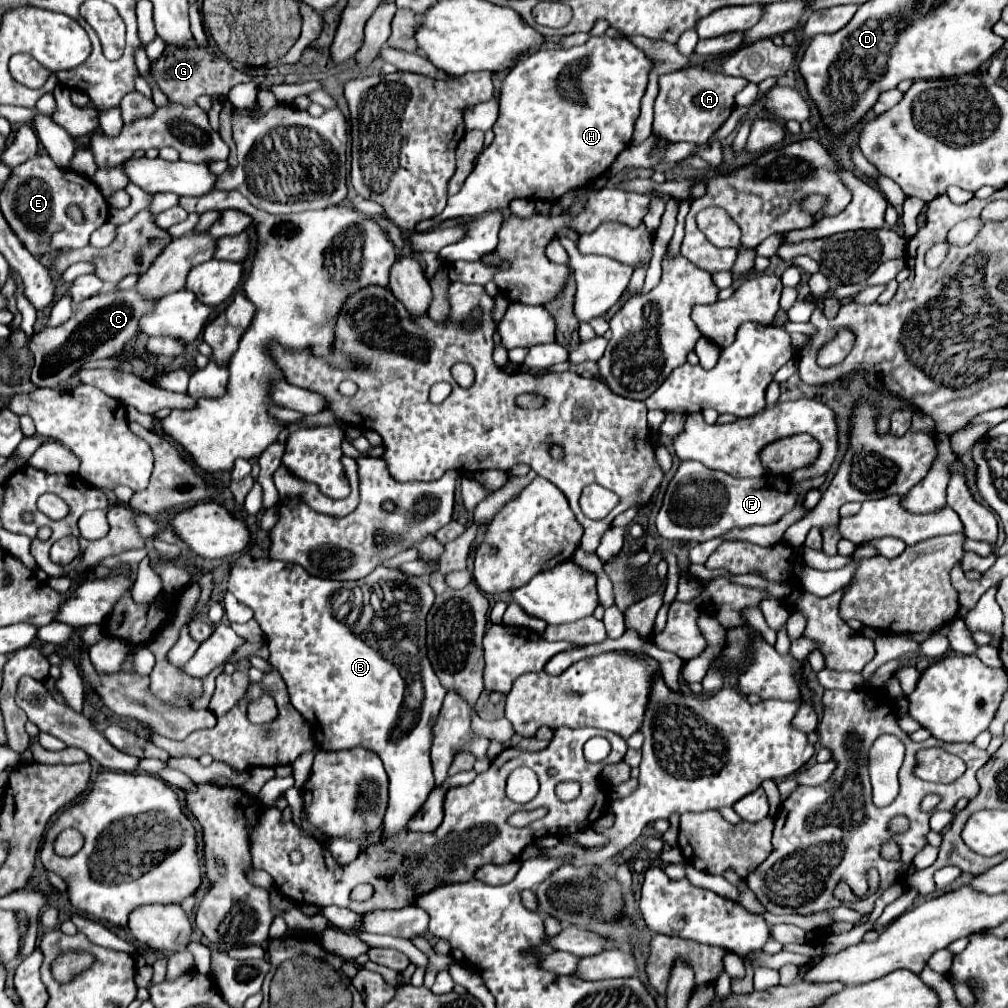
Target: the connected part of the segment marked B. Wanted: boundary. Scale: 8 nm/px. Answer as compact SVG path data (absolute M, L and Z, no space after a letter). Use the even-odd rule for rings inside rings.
M241 553L231 563L227 585L230 593L253 609L255 619L259 621L269 641L269 663L285 679L291 705L301 715L305 715L307 721L311 721L311 731L317 745L323 747L323 751L365 747L381 757L389 775L389 807L385 813L383 837L387 839L407 831L407 823L415 817L415 813L419 813L431 789L435 787L429 759L431 729L447 693L447 689L443 689L435 677L431 661L427 661L425 615L433 607L435 599L427 579L407 575L397 567L377 567L371 575L359 581L333 581L313 577L301 565L275 561L269 557L255 559L249 553ZM341 609L347 611L345 617L339 615ZM417 677L423 683L425 697L421 707L415 709L413 721L409 723L403 721L405 691Z

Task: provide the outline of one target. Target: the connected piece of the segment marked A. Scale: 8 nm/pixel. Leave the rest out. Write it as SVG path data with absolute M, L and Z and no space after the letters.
M701 65L683 67L659 79L659 95L655 99L655 121L653 133L677 143L687 141L693 145L703 145L707 139L729 119L735 107L735 95L747 85L743 77L727 77L723 73L707 71Z

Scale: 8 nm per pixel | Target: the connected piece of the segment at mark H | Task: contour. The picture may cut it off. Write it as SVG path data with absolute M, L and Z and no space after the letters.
M589 37L587 43L571 49L541 49L527 59L521 59L515 69L503 79L499 95L499 119L493 125L495 139L479 155L473 173L463 183L461 191L449 197L441 215L417 225L417 231L427 231L447 219L479 217L483 213L503 209L511 199L539 199L553 203L571 189L581 189L603 175L615 157L629 147L633 125L639 117L641 97L647 87L651 61L625 37Z

